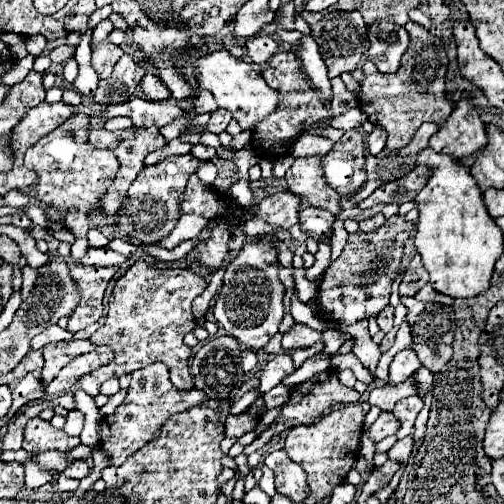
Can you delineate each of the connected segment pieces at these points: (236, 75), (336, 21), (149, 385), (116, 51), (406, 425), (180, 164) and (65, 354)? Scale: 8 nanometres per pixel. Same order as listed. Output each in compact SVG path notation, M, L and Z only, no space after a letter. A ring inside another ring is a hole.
M216 50L210 52L206 56L200 56L194 64L194 76L196 82L200 84L200 88L212 92L216 104L220 108L226 108L228 112L232 112L234 120L238 120L238 124L242 126L242 130L252 130L256 120L262 120L264 116L272 114L278 106L280 94L276 90L272 90L262 76L258 76L258 72L252 70L252 66L244 60L234 58L228 50Z
M328 12L320 22L312 26L312 36L320 48L320 54L326 62L328 76L340 76L342 72L352 72L360 64L364 50L366 50L366 40L368 40L368 30L362 20L360 12Z
M154 362L138 372L132 372L126 400L116 408L112 416L102 418L100 446L110 454L112 466L120 466L130 454L134 454L138 448L142 448L146 442L154 440L160 434L160 426L164 420L168 420L172 414L180 414L190 406L200 406L204 402L208 402L204 392L198 392L194 388L192 390L174 388L168 376L168 368L160 362Z
M100 42L92 48L92 68L98 72L98 78L108 78L112 74L114 64L120 60L124 51L116 44Z
M408 396L408 398L400 400L400 402L396 402L392 414L394 414L396 418L400 418L400 430L398 430L398 434L396 434L398 438L404 438L404 436L408 436L408 434L412 432L414 420L416 420L418 412L422 410L422 404L424 404L424 402L422 402L418 396Z
M192 154L168 156L156 166L144 166L144 170L128 188L128 194L116 214L116 232L120 236L130 236L142 244L154 244L166 238L180 218L180 200L184 196L188 176L192 176L200 166L202 160L194 158Z
M70 340L70 342L54 342L44 346L44 368L42 368L42 382L48 386L58 372L76 356L92 352L96 346L90 340Z

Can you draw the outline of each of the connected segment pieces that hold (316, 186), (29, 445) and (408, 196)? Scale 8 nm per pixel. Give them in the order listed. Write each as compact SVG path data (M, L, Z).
M322 156L297 158L297 163L293 163L286 174L286 182L290 192L302 196L312 206L324 208L332 216L342 212L340 196L324 180Z
M32 418L26 424L24 430L24 444L22 448L30 454L42 454L48 450L62 450L68 452L72 448L76 448L80 444L80 438L72 438L68 436L64 430L54 428L50 422L40 420L40 418Z
M416 166L410 174L406 174L400 180L384 184L380 190L374 190L366 200L362 200L360 208L372 208L380 202L384 204L402 204L416 198L420 188L428 182L428 176L432 176L432 170L428 166Z

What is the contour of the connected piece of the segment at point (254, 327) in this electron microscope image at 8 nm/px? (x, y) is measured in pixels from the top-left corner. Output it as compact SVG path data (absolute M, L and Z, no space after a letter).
M262 236L246 242L244 248L226 266L224 282L214 304L214 318L226 330L228 336L236 338L252 350L260 350L276 332L284 318L284 286L278 278L278 252L274 236Z

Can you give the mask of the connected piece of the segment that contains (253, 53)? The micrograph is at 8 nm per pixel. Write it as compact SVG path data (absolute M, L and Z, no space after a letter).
M256 36L246 42L246 54L252 62L264 64L278 52L278 44L270 36Z

